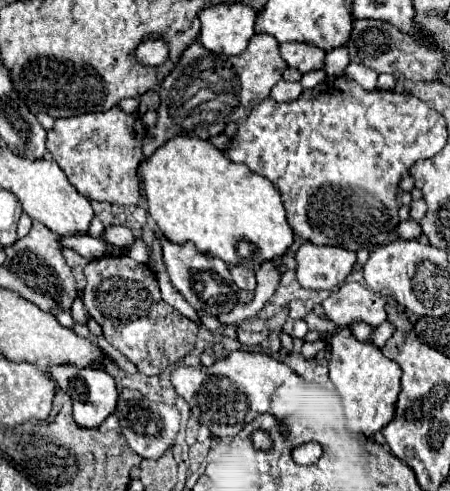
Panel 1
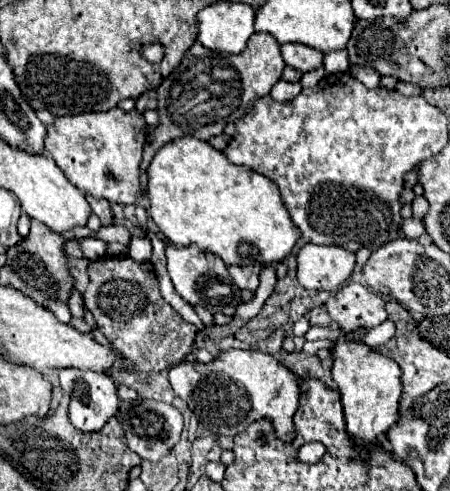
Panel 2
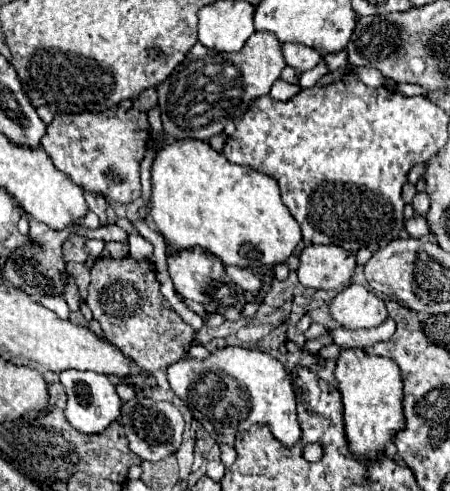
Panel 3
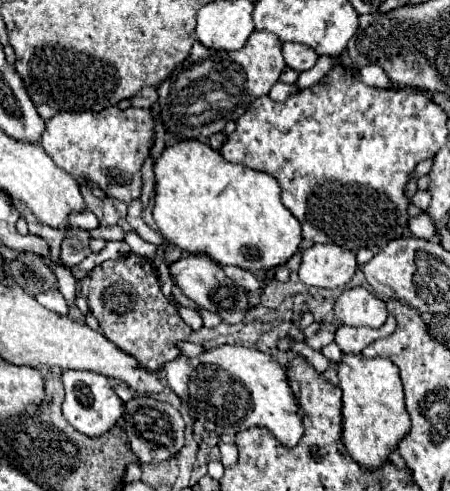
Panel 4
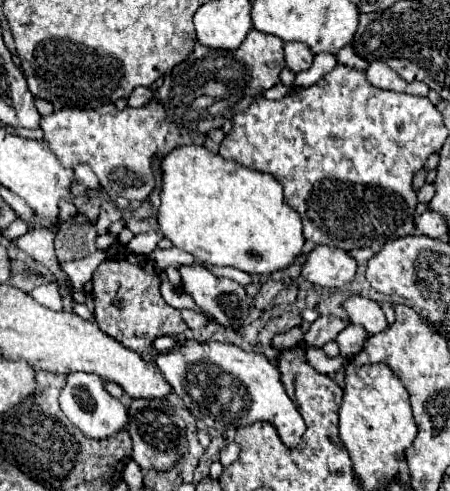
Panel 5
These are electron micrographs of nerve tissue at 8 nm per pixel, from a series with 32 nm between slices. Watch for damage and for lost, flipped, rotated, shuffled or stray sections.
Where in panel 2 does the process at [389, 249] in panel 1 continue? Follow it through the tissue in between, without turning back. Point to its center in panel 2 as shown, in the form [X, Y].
[422, 278]

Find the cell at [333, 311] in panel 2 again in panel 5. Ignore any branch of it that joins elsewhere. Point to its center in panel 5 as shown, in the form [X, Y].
[364, 312]

